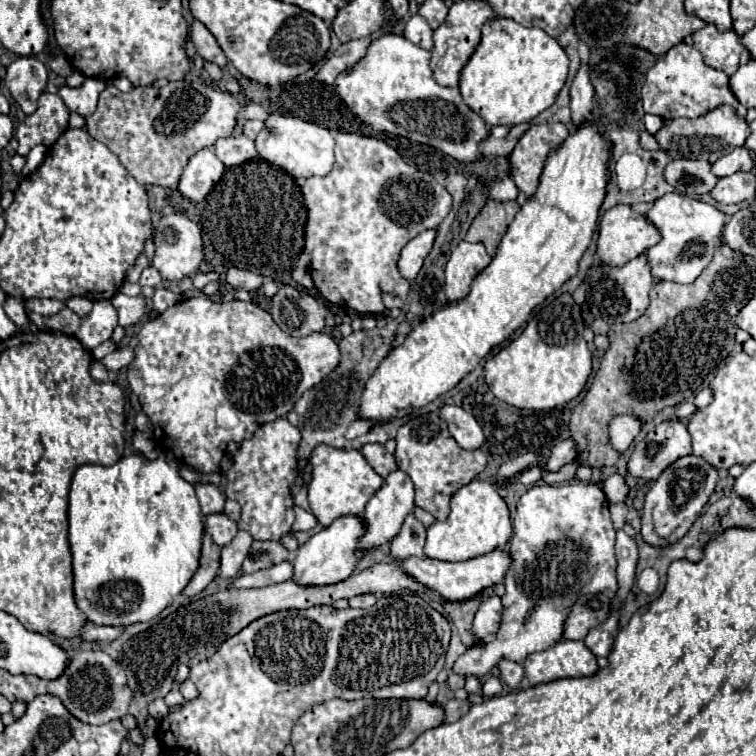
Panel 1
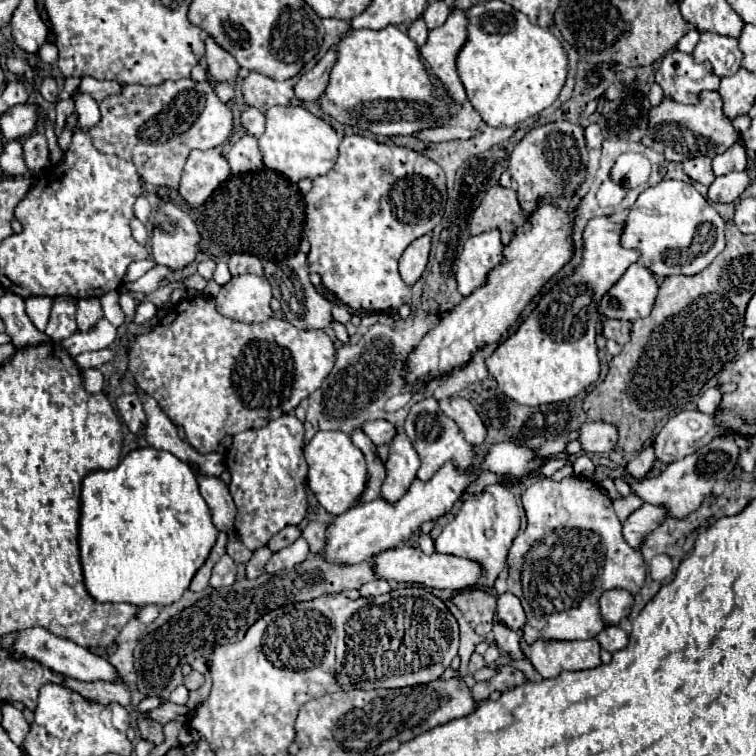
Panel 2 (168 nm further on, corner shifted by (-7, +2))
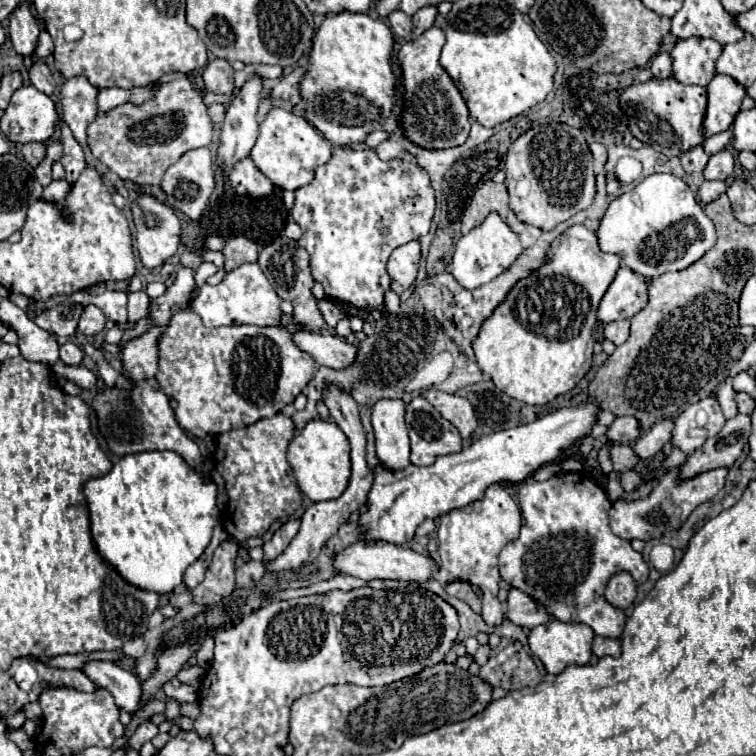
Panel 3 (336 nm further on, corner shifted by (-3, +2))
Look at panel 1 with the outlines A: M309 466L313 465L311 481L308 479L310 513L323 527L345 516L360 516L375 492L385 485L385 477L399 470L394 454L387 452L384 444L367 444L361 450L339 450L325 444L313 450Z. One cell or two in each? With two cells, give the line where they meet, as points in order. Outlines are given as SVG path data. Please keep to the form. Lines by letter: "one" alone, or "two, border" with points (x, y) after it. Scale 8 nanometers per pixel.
A: two, border (360, 450), (366, 461), (384, 478)

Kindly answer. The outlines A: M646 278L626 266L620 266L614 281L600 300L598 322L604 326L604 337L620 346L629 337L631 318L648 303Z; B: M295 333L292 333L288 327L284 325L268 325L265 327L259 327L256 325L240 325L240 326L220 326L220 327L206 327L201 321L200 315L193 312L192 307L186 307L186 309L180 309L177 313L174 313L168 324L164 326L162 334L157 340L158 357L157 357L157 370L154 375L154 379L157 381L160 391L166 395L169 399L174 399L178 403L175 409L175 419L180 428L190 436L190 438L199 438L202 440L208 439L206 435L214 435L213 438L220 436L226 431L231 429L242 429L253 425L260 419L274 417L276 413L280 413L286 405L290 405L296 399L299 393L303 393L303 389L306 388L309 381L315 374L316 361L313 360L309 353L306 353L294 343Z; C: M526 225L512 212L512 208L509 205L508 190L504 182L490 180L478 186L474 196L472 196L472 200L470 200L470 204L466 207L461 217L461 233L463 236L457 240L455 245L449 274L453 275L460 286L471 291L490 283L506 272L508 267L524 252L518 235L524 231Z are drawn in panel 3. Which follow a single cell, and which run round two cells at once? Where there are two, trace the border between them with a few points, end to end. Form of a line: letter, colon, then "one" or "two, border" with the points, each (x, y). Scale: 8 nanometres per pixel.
A: two, border (630, 320), (624, 318), (611, 320), (603, 324)
B: one
C: two, border (518, 234), (512, 231), (494, 212), (491, 212), (480, 224), (463, 235)

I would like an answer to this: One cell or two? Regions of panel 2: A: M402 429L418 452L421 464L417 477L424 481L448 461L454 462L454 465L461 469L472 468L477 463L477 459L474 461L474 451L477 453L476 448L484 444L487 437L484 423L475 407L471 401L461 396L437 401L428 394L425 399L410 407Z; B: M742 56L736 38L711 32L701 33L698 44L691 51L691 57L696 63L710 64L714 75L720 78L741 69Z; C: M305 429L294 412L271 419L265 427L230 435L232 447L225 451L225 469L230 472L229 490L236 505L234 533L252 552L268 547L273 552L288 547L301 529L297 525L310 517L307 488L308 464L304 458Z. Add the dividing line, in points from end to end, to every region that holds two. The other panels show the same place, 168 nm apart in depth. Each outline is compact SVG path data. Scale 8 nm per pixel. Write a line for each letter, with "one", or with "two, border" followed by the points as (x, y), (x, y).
A: two, border (438, 401), (439, 408), (458, 427), (463, 437), (476, 447)
B: one
C: two, border (296, 526), (293, 524), (284, 526), (267, 541), (265, 546)

